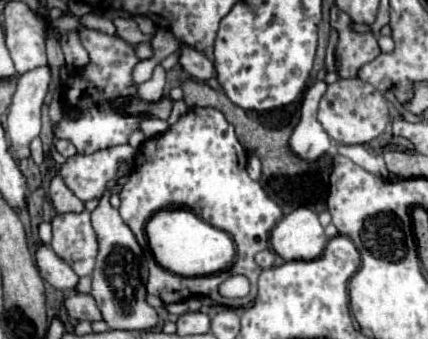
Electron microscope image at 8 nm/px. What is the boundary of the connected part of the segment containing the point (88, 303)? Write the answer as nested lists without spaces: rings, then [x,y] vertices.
[[[72,292],[72,294],[68,294],[68,298],[64,300],[64,306],[66,306],[70,318],[76,318],[76,320],[90,320],[90,322],[102,320],[100,308],[98,308],[96,300],[94,300],[90,294]]]

